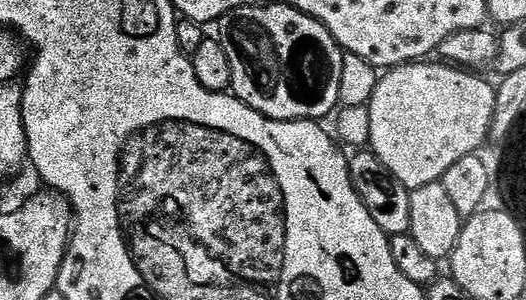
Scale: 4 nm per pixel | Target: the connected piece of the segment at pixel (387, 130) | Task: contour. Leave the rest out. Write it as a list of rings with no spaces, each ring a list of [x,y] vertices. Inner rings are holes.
[[[415,62],[383,71],[369,102],[369,147],[392,170],[392,174],[408,189],[437,184],[442,175],[460,158],[475,155],[482,143],[487,143],[493,107],[496,106],[495,85],[481,80],[481,75],[455,68],[445,62]]]

